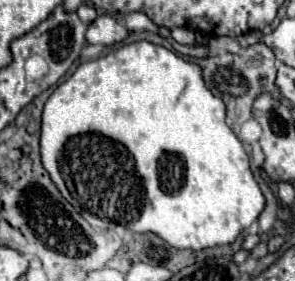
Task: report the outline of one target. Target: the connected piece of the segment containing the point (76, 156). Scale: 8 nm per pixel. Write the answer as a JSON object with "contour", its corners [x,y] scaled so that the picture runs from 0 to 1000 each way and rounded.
{"contour":[[[498,146],[417,160],[397,181],[369,189],[363,203],[275,224],[261,253],[180,324],[180,338],[159,352],[146,381],[139,580],[173,623],[173,644],[186,651],[214,708],[227,708],[227,722],[241,722],[254,751],[308,808],[383,815],[390,801],[417,801],[424,815],[444,815],[458,829],[525,829],[532,843],[546,843],[593,886],[681,893],[681,886],[708,886],[736,872],[776,872],[817,836],[817,822],[831,822],[858,786],[871,786],[898,744],[898,701],[851,616],[844,552],[831,544],[817,502],[797,488],[783,452],[769,452],[763,374],[695,310],[681,246],[661,224],[641,224],[620,203],[593,196],[580,174],[559,174],[546,160],[519,160]]]}

